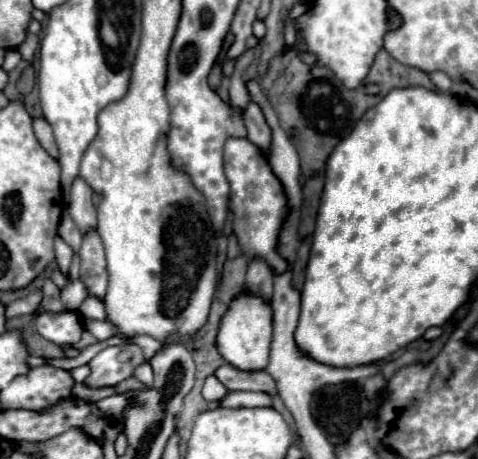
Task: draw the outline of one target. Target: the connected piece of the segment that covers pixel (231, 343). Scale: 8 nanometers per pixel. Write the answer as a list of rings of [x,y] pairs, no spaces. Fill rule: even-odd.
[[[241,291],[229,303],[225,315],[221,317],[217,331],[217,351],[219,355],[239,371],[263,371],[269,363],[269,345],[273,329],[273,309],[271,303],[249,291]]]

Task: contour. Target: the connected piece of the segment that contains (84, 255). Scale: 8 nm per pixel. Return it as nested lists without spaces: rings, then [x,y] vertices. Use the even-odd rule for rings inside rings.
[[[95,229],[83,235],[81,245],[81,279],[87,285],[89,295],[103,297],[107,289],[107,269],[105,269],[105,249],[101,237]]]

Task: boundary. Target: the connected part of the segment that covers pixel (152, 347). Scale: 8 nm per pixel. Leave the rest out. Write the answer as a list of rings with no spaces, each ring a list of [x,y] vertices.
[[[131,337],[131,341],[133,343],[137,343],[137,345],[141,345],[143,349],[145,349],[145,357],[149,359],[149,355],[153,355],[157,349],[161,349],[161,343],[157,343],[153,337]]]

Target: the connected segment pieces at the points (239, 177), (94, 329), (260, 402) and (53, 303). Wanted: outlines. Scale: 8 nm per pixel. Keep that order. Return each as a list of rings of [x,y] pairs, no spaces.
[[[229,137],[225,141],[225,177],[231,185],[231,211],[233,211],[233,231],[239,239],[241,251],[247,257],[263,257],[275,273],[287,269],[285,259],[277,253],[277,235],[285,221],[285,195],[281,191],[279,179],[273,175],[267,157],[249,139]]]
[[[81,317],[81,327],[85,331],[89,331],[93,337],[97,337],[99,341],[107,341],[111,337],[121,337],[125,339],[125,335],[121,335],[119,329],[115,329],[109,321],[95,321],[95,319],[87,319],[87,317]]]
[[[229,391],[225,399],[221,399],[219,407],[273,407],[273,401],[267,393],[253,393],[253,391]]]
[[[47,279],[43,287],[45,287],[45,289],[43,289],[43,299],[41,299],[37,311],[33,313],[33,317],[41,315],[41,313],[67,313],[67,311],[71,311],[71,309],[61,301],[61,291],[55,287],[55,283],[53,283],[51,279]]]

